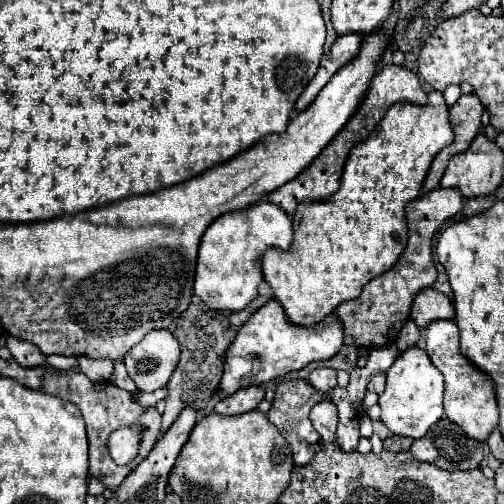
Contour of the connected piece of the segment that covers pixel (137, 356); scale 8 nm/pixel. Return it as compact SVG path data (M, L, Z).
M157 329L157 331L147 333L143 337L143 341L139 345L135 345L129 351L129 355L125 355L123 363L127 365L127 373L133 379L133 383L137 385L137 389L151 393L151 391L157 391L167 385L171 373L175 371L175 367L179 363L179 357L181 357L181 345L179 345L177 337L167 329Z

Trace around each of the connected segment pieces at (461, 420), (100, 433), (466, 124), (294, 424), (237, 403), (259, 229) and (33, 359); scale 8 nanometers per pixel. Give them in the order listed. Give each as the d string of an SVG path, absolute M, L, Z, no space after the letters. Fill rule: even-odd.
M433 321L425 329L425 341L427 341L427 355L431 357L433 365L441 371L445 377L445 413L447 417L459 425L471 439L475 441L485 441L489 433L497 427L499 423L499 409L497 409L497 399L493 393L493 383L487 379L477 367L469 363L459 351L459 329L455 321Z
M45 371L43 391L49 393L49 395L57 395L61 399L67 399L67 401L75 403L79 407L79 411L83 413L83 419L87 423L87 437L89 437L89 477L101 479L107 489L115 491L123 483L123 479L129 475L129 471L133 471L133 467L137 467L137 463L141 463L141 459L147 459L149 449L153 449L153 443L159 439L161 415L157 413L157 409L155 407L143 409L129 391L119 389L113 383L107 383L107 381L105 383L93 383L79 371L63 371L63 375L57 375L53 371ZM137 421L143 423L143 443L141 443L139 455L133 463L129 463L125 467L119 467L109 457L107 437L113 431L117 431L119 427L127 427L127 425L133 425Z
M461 95L459 101L449 109L449 123L453 127L455 139L453 139L451 145L441 149L437 153L437 157L433 159L429 175L427 175L427 179L421 187L423 193L429 193L435 187L439 187L439 181L441 181L441 177L445 173L445 167L447 167L447 161L453 155L465 151L471 145L471 141L479 135L481 115L483 115L483 107L479 103L477 95Z
M303 379L283 381L275 389L275 399L273 399L273 405L271 405L271 411L267 413L267 417L283 433L283 437L289 441L289 445L293 449L295 465L307 465L313 459L313 453L317 453L317 449L321 447L321 439L319 439L319 435L313 429L313 423L309 419L311 407L317 405L319 401L325 401L325 395L321 395L315 387L311 387Z
M255 385L243 387L235 395L219 401L215 405L215 413L219 413L219 415L243 415L243 413L257 409L257 405L263 401L263 397L265 397L265 391L261 387L255 387Z
M259 201L237 213L225 213L217 217L205 231L195 273L195 295L209 309L241 311L255 297L257 287L263 281L261 259L269 247L289 247L293 243L293 223L291 217L277 205Z
M7 337L7 347L13 355L13 359L21 365L21 367L27 367L27 369L33 369L33 367L43 367L45 365L45 355L31 343L27 341L21 341L21 339L15 339L15 337Z

